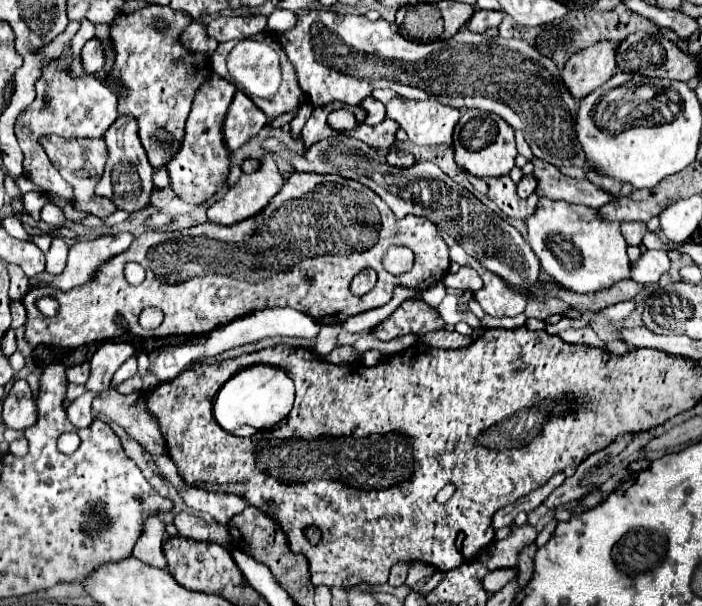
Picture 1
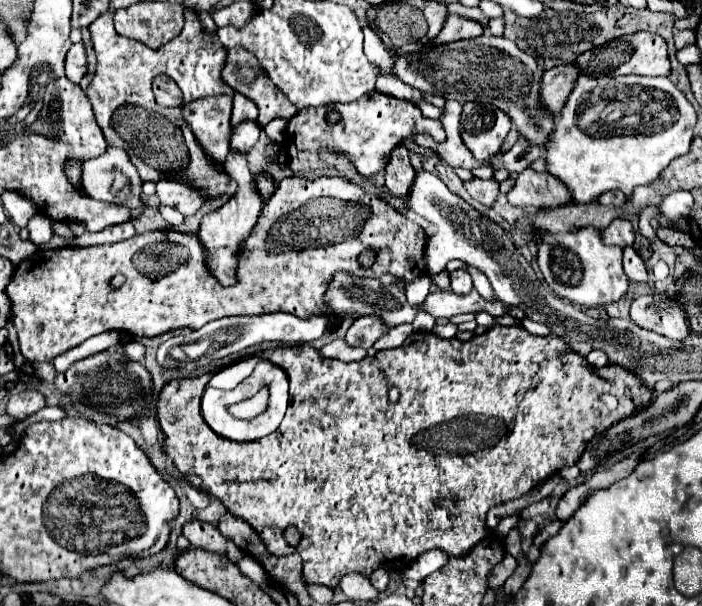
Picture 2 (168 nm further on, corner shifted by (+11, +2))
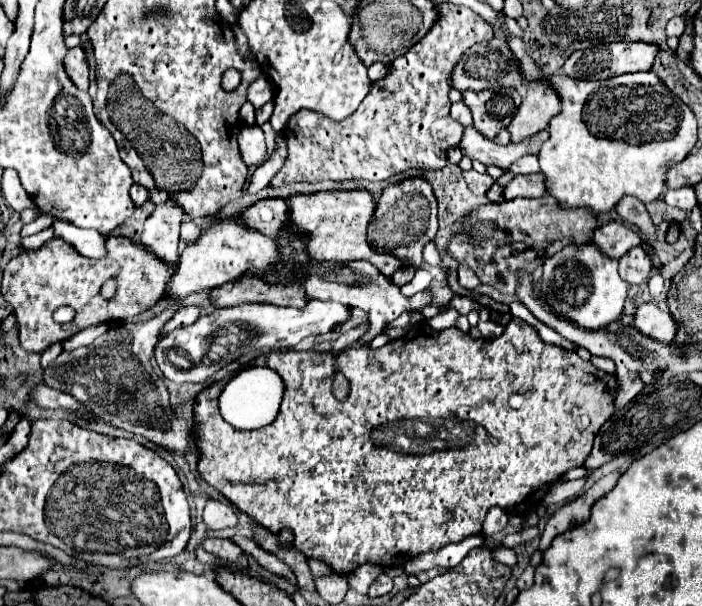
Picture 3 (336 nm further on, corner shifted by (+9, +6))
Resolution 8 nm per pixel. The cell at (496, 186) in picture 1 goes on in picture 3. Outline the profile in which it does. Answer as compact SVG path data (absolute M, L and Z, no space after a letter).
M469 170L469 172L463 172L463 178L469 186L469 190L477 196L485 196L485 192L493 186L493 178L489 174L479 174L477 170Z

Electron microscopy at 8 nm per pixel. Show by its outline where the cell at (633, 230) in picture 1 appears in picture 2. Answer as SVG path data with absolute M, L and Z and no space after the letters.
M625 218L613 220L613 222L603 230L603 242L609 244L609 246L615 244L615 246L625 248L625 246L631 246L633 240L635 240L635 230L633 230L631 222L625 220Z

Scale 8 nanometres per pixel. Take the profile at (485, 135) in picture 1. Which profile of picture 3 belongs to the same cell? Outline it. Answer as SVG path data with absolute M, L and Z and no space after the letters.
M515 88L463 92L463 102L473 114L473 126L487 138L495 138L515 116L521 96Z

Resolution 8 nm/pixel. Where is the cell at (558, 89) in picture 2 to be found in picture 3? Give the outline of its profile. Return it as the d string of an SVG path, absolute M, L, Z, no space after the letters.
M527 84L525 98L507 126L511 142L521 142L549 126L549 120L559 112L557 94L551 94L547 84Z

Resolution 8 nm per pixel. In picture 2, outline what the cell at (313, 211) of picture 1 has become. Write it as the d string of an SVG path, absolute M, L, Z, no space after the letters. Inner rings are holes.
M283 178L275 194L265 202L257 224L249 238L241 244L237 262L237 284L223 286L209 272L201 240L193 232L177 230L153 230L137 234L129 240L91 246L91 248L59 248L59 250L37 250L33 256L23 260L7 286L7 294L13 306L13 324L19 336L21 354L27 360L53 360L55 356L79 346L87 338L111 330L123 330L133 336L161 336L179 328L199 330L203 324L239 314L269 314L289 312L299 318L309 316L331 316L333 308L325 302L329 284L337 272L349 272L355 278L379 278L381 274L393 274L403 282L411 282L419 276L427 276L427 246L425 230L411 222L405 214L389 206L379 196L367 194L361 186L347 182L345 178ZM371 248L377 260L371 268L361 268L357 256ZM115 274L125 276L121 288L111 286Z

